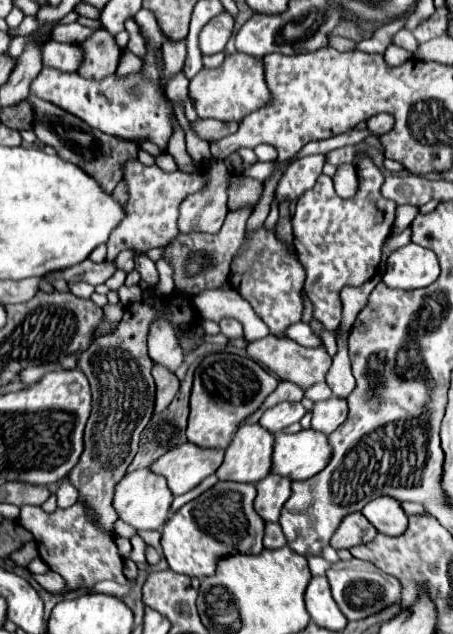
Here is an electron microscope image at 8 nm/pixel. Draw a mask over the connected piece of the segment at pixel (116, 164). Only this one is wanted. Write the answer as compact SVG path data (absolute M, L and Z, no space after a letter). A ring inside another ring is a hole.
M34 94L28 96L28 102L32 104L32 110L34 110L32 132L36 134L38 142L52 146L60 158L80 166L86 174L90 174L94 180L98 180L98 184L102 184L102 188L106 188L106 192L112 192L114 186L124 176L126 160L134 160L138 156L138 146L134 142L106 136L104 132L88 126L78 116L64 112L60 106L46 102L46 100L40 100Z

